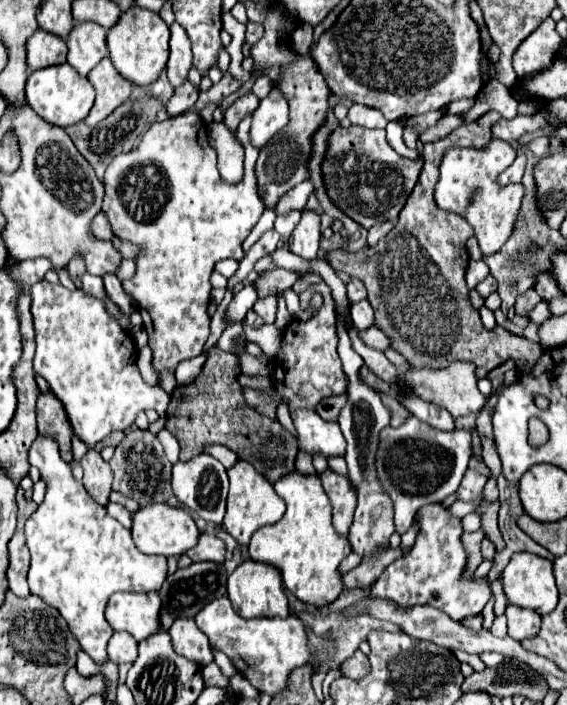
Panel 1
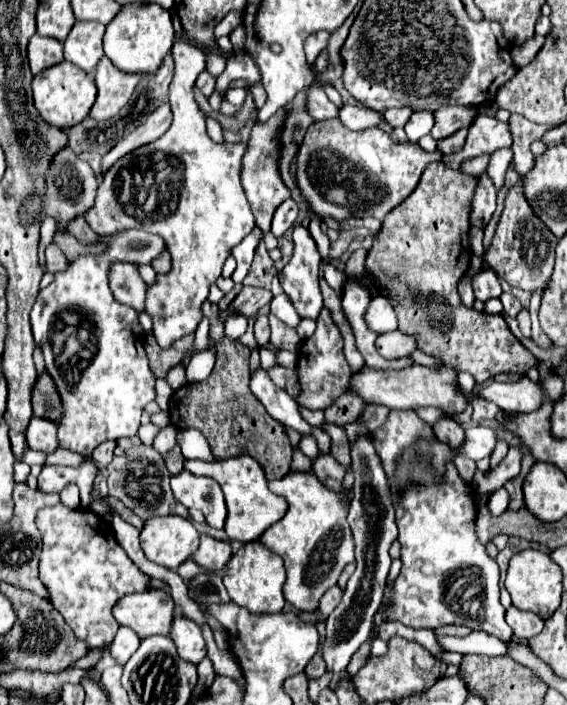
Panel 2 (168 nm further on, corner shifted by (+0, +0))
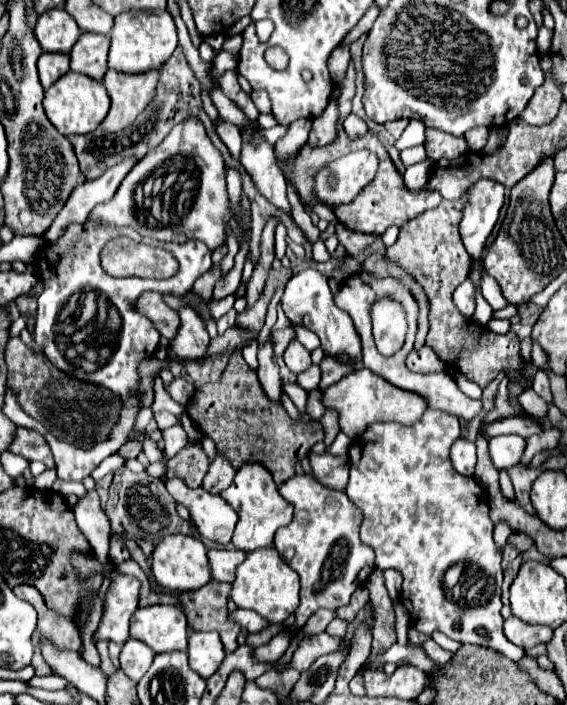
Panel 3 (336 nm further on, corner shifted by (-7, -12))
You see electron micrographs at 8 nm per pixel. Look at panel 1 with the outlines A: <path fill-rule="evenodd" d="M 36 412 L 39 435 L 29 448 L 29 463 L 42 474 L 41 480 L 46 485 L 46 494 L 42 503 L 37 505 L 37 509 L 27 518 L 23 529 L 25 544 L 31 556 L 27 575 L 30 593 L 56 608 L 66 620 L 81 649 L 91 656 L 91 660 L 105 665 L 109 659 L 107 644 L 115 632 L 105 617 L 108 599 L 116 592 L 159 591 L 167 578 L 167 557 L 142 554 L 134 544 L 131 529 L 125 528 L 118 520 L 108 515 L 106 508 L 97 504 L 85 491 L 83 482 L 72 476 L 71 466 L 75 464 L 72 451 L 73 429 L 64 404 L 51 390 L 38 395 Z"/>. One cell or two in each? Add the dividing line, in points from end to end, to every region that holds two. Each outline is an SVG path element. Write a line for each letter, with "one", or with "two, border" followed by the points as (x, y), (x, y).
A: two, border (39, 435), (50, 435), (59, 446), (59, 454), (71, 465)

